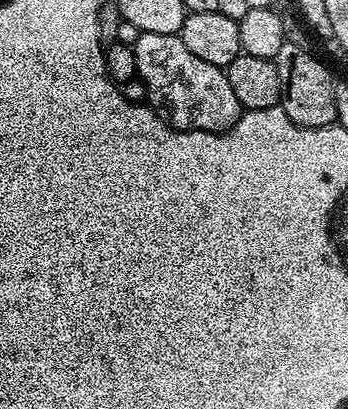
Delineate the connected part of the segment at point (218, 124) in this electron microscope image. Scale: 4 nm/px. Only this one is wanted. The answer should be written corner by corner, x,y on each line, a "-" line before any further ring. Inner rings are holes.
140,33
133,50
137,77
146,85
147,103
172,129
220,133
240,119
244,109
230,88
227,71
187,51
179,35

